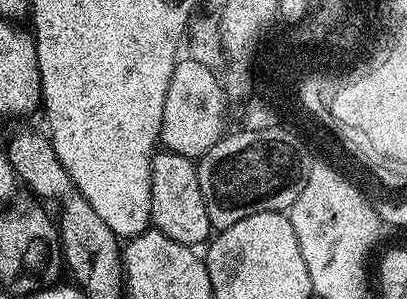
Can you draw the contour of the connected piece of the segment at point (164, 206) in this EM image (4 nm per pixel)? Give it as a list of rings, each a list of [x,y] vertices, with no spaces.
[[[161,149],[152,156],[152,220],[151,225],[170,240],[196,248],[209,241],[213,233],[206,204],[202,200],[202,188],[198,188],[196,162],[191,158]]]

